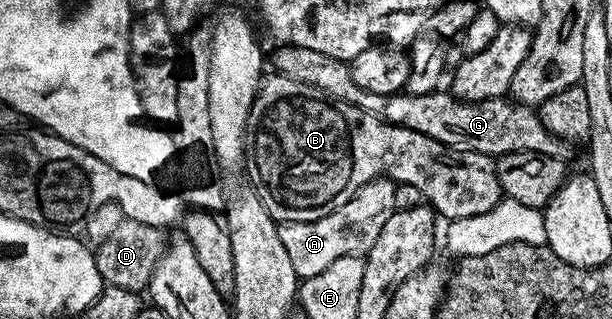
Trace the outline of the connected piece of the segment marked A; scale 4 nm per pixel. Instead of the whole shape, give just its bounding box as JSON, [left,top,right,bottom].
[277,180,397,278]

